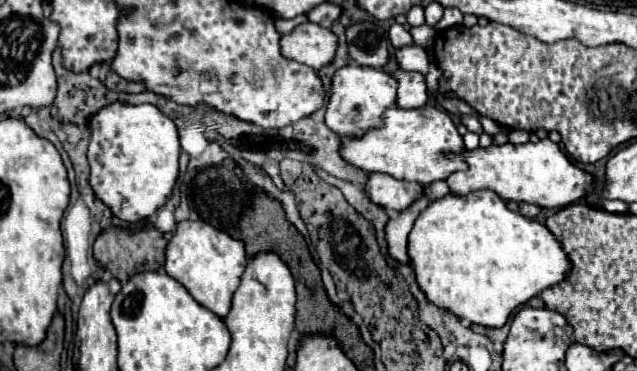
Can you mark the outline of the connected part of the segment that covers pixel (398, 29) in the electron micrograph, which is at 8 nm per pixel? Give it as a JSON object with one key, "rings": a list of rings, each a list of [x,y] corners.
{"rings":[[[394,24],[394,26],[390,28],[390,42],[392,42],[394,48],[402,48],[402,46],[412,46],[412,44],[416,44],[414,38],[412,38],[412,34],[410,34],[402,24]]]}

